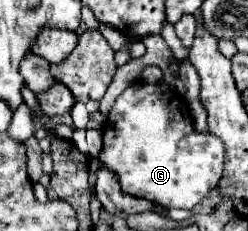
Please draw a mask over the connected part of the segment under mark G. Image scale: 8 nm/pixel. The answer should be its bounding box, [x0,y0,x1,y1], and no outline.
[98,81,224,209]

